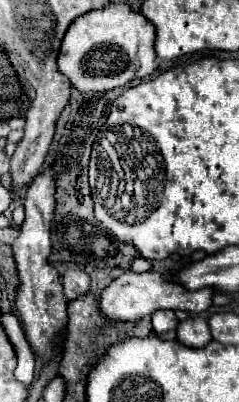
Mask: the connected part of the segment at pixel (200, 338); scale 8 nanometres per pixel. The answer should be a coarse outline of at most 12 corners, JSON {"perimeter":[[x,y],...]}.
{"perimeter":[[190,316],[180,322],[178,342],[202,348],[212,340],[208,320]]}

